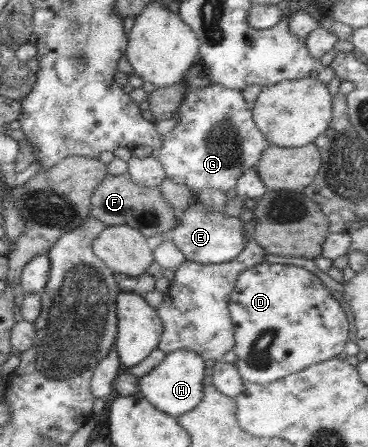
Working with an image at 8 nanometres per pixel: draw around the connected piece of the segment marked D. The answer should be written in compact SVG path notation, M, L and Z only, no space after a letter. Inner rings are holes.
M260 263L245 269L230 299L230 315L236 327L233 353L245 381L261 385L343 356L348 345L350 321L340 296L312 271L280 263Z

